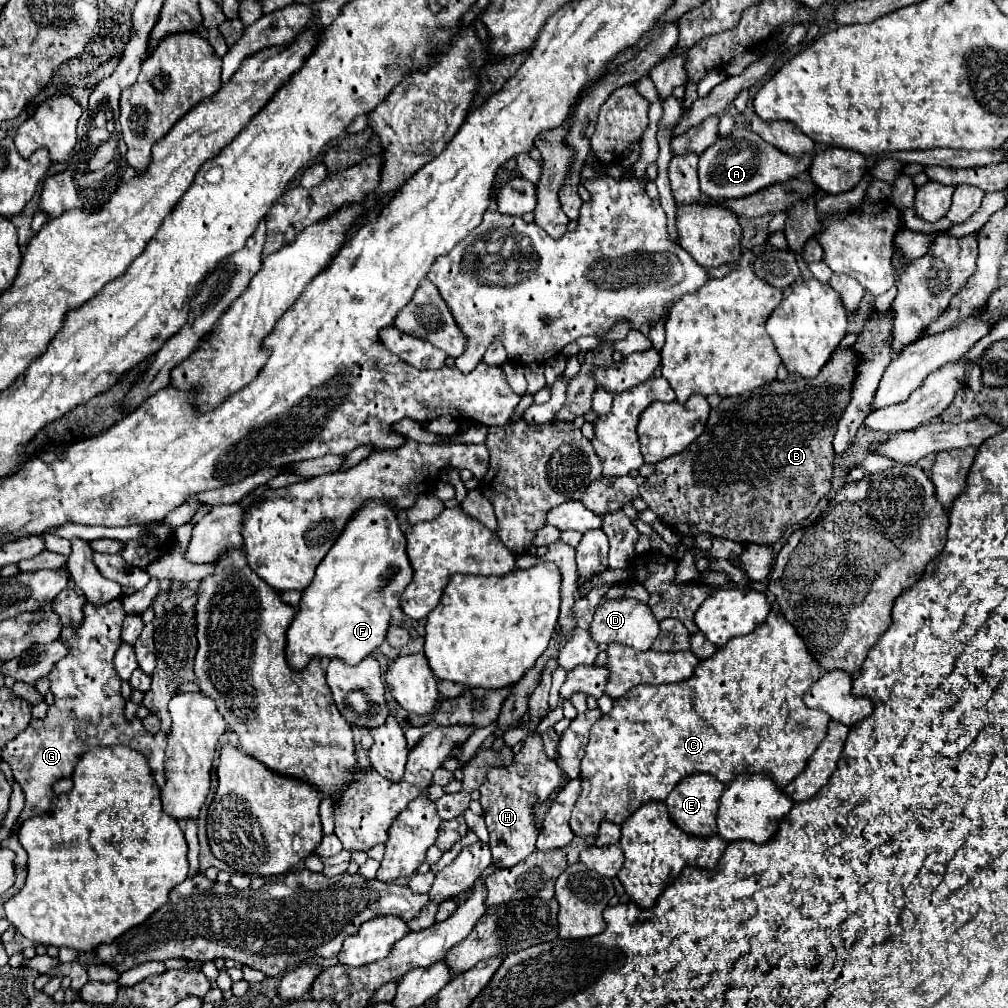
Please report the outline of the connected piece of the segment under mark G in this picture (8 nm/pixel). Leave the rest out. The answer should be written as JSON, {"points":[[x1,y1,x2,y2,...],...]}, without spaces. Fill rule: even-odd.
{"points":[[115,599,107,605,101,605,101,607,87,603,83,613,85,613,85,619,83,619,83,625,79,629,63,627,63,631,61,631,61,641,69,649,69,653,63,659,59,659,59,663,55,663,55,669,51,669,47,675,47,679,51,681,51,693,55,697,53,705,49,707,47,717,45,719,33,719,23,733,19,733,13,741,7,743,7,747,3,747,3,759,7,763,11,763,13,773,15,773,15,781,23,787,23,795,25,795,25,809,19,815,21,821,25,821,33,815,41,815,49,809,51,799,53,799,53,789,51,789,53,783,61,777,73,775,77,761,83,757,85,745,89,745,89,749,97,747,97,745,99,747,103,747,103,745,127,745,127,747,131,747,131,749,135,749,147,757,157,785,159,787,165,785,165,765,163,763,165,763,165,739,167,739,167,735,163,735,163,733,151,735,143,729,141,721,137,721,137,719,127,721,123,715,125,699,121,697,121,681,119,681,115,667,113,667,113,655,119,649,121,623,125,619,123,605,119,599]]}

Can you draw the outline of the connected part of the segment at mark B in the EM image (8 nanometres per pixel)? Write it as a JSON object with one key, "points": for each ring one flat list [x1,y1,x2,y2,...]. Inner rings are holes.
{"points":[[851,347,845,349,835,349,831,359,827,361,827,367,823,367,823,371,819,371,819,375,815,379,799,379,797,375,787,377,785,381,771,381,765,383,763,387,757,387,755,391,743,393,743,395,735,395,735,397,725,397,715,409,711,409,711,415,707,419,705,431,699,435,699,439,695,439,695,443,691,443,691,447,687,447,687,451,679,453,679,455,671,455,671,459,663,459,659,463,655,463,655,473,649,475,641,487,641,499,647,501,649,509,655,511,661,521,665,521,667,525,671,525,675,531,687,535,687,537,695,537,699,533,711,533,713,537,725,537,737,543,761,543,761,545,773,545,777,539,783,537,783,533,807,519,811,515,811,511,815,509,815,505,819,503,821,497,825,497,831,489,831,475,833,475,833,437,837,433,837,421,839,415,843,413,843,409,849,403,849,393,853,387,853,379,855,379,855,367,859,363,859,357,855,355,855,351,851,351]]}

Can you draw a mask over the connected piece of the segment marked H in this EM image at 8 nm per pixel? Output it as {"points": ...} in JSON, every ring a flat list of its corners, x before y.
{"points":[[551,657,545,663,545,669,541,673,541,681,533,695,529,697,529,737,523,741,523,747,519,753,513,755,513,761,503,767,489,767,487,777,479,787,479,803,483,807,484,820,489,833,489,848,493,851,493,863,495,869,505,869,511,865,517,865,527,855,535,851,535,839,537,839,537,823,535,823,535,809,543,805,557,789,567,785,569,777,561,771,555,759,549,759,541,735,537,733,537,727,545,713,549,711,549,689,553,671,557,669,557,659]]}

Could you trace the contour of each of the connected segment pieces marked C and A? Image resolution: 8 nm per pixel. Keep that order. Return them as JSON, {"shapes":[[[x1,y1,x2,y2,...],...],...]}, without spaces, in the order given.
{"shapes":[[[771,611,767,621,753,633,727,641,715,655,701,661,691,679,659,687,631,687,591,729,589,745,581,761,583,791,571,815,573,833,597,835,601,821,621,825,641,805,665,801,675,783,693,773,711,773,725,785,739,773,769,773,777,787,783,789,805,769,809,757,827,735,831,717,803,703,805,691,821,675,823,669,815,663,791,623,783,619,781,611]],[[739,127,733,129,729,135,719,137,707,151,699,157,699,181,701,181,701,193,711,199,737,199,747,197,755,191,761,191,763,187,785,183,787,179,793,179,809,169,811,157,791,157,777,147,769,145,767,141,759,139,751,129]]]}

